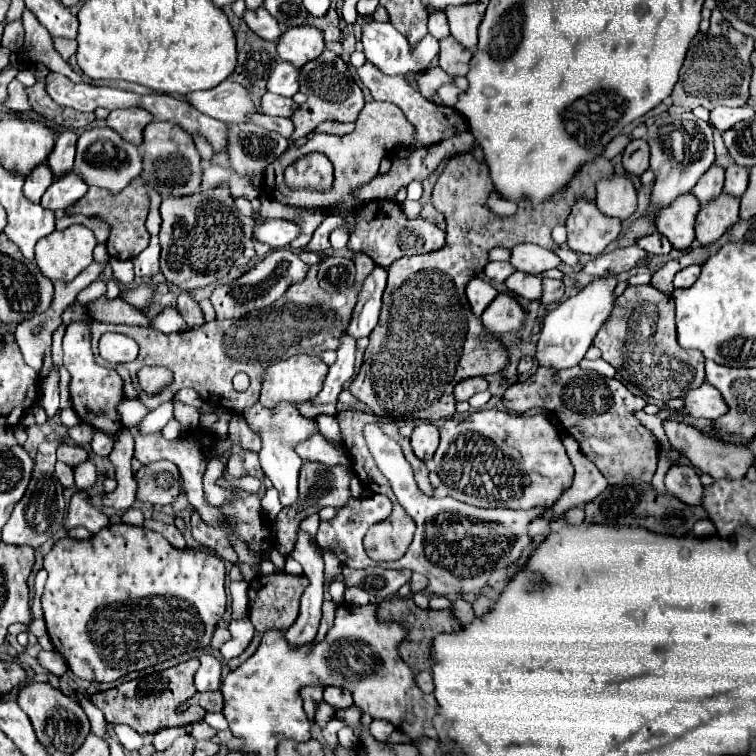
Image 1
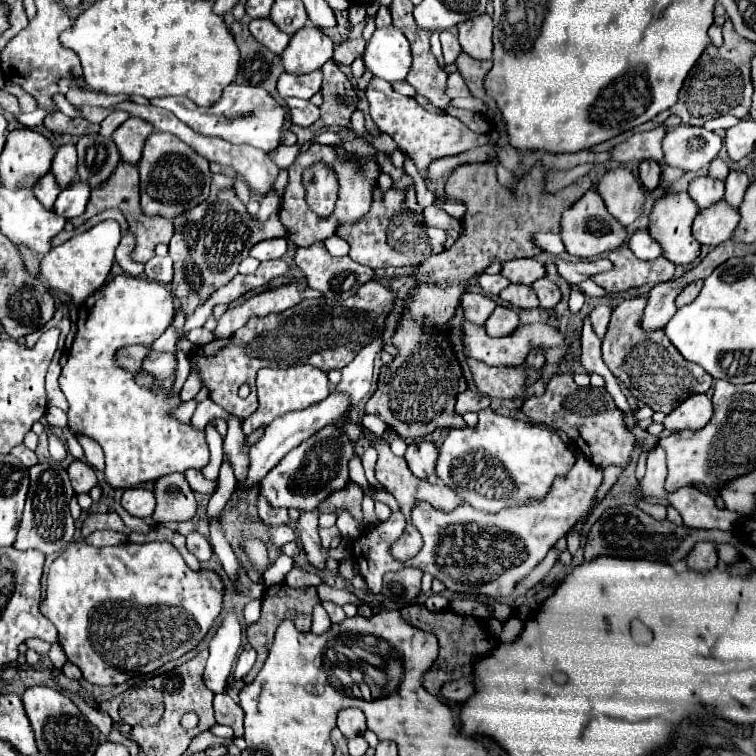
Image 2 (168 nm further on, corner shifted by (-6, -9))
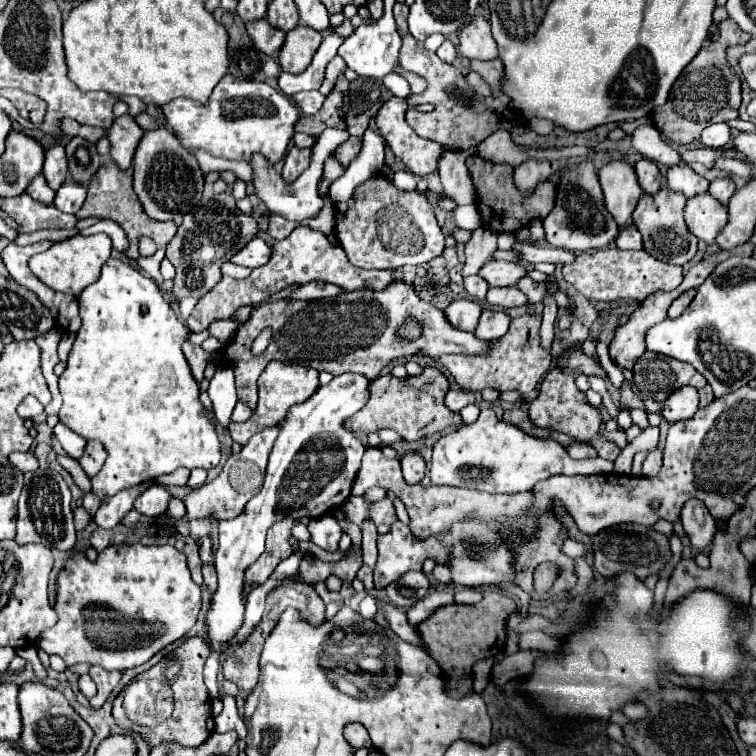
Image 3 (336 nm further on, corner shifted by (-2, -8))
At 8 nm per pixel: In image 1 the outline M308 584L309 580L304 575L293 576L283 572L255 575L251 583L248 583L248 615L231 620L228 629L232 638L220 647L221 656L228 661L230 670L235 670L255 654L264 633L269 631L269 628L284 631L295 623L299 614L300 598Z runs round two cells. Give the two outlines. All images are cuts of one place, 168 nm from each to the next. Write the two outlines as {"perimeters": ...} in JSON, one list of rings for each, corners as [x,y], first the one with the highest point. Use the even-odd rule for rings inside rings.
{"perimeters":[[[[283,572],[255,575],[251,583],[248,583],[248,616],[250,622],[253,623],[255,633],[247,649],[236,658],[228,660],[230,670],[235,670],[255,654],[264,633],[269,631],[269,628],[278,628],[278,630],[284,631],[295,623],[299,614],[300,598],[306,591],[308,584],[309,580],[304,575],[293,576]]],[[[248,615],[232,619],[228,629],[232,638],[220,647],[221,656],[226,661],[242,654],[249,646],[255,633],[253,623],[250,622]]]]}

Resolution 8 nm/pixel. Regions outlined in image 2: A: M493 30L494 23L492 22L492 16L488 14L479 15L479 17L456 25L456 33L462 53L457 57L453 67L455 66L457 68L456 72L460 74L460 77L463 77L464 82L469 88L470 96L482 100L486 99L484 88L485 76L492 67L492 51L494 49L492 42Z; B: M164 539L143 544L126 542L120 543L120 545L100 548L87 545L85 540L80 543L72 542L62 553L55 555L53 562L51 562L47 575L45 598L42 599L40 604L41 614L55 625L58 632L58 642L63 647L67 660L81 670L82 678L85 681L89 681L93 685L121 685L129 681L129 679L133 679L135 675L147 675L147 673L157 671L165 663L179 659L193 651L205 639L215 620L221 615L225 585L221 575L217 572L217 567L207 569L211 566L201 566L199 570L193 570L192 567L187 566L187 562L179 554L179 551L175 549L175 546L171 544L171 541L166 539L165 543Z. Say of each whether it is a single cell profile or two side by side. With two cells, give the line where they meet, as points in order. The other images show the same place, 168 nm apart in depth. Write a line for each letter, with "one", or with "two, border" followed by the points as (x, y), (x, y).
A: two, border (462, 52), (466, 52), (477, 59), (491, 60)
B: one

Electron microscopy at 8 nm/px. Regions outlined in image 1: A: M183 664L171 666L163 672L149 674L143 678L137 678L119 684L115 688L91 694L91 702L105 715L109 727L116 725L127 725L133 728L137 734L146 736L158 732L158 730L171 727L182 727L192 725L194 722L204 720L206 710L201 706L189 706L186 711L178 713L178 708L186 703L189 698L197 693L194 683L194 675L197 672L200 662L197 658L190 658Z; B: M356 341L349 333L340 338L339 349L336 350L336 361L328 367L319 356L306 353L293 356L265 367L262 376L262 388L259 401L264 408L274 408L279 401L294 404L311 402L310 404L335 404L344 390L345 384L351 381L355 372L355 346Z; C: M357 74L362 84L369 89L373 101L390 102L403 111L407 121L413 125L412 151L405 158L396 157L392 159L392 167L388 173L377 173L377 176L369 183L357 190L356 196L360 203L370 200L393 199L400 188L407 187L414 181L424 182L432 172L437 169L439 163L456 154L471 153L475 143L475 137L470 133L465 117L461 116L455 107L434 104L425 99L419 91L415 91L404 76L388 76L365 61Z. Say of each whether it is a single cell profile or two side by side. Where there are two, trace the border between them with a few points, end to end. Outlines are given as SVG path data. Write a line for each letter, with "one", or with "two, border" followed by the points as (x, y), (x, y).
A: one
B: two, border (328, 367), (321, 388), (310, 401)
C: two, border (469, 131), (456, 133), (429, 146), (412, 149)

